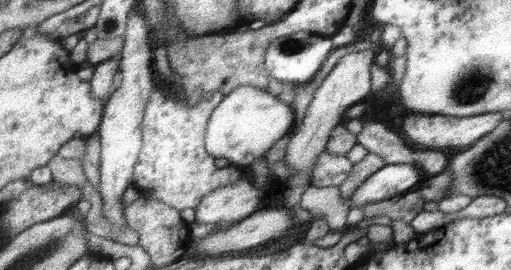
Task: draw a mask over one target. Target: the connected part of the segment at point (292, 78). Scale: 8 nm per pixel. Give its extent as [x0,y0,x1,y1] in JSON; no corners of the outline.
[265,32,333,84]

